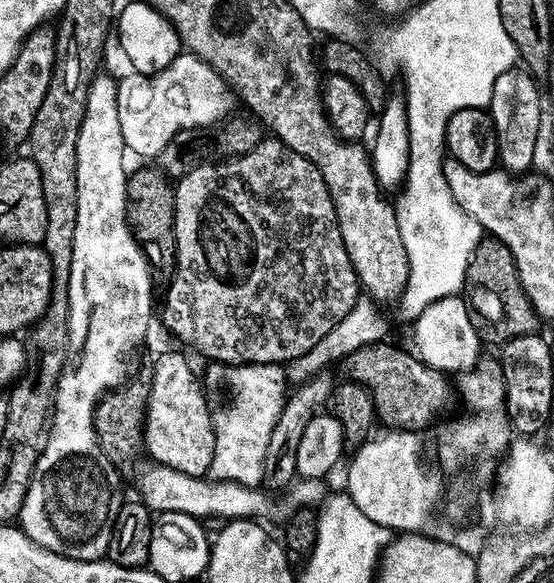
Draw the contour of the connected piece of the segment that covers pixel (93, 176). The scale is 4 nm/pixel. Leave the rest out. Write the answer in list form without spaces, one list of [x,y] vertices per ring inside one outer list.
[[[103,72],[97,73],[88,84],[88,98],[84,101],[84,118],[81,120],[80,130],[76,133],[76,223],[74,224],[74,252],[70,256],[70,280],[68,281],[68,299],[70,300],[70,320],[68,321],[68,341],[70,343],[70,353],[64,363],[64,371],[60,374],[60,379],[56,384],[56,396],[52,407],[52,417],[48,427],[48,433],[44,440],[44,446],[40,449],[40,455],[36,461],[36,467],[32,473],[32,479],[26,492],[26,500],[20,509],[18,525],[24,531],[24,535],[34,544],[46,548],[50,552],[58,552],[67,558],[74,560],[98,560],[104,558],[108,552],[110,536],[112,535],[112,523],[114,521],[114,505],[116,494],[112,489],[116,482],[112,479],[113,459],[102,452],[98,444],[98,436],[94,432],[94,412],[96,405],[101,398],[110,390],[123,387],[129,381],[132,369],[136,366],[136,345],[144,338],[144,333],[148,330],[148,321],[152,318],[152,277],[153,271],[150,269],[144,251],[134,240],[132,230],[128,227],[128,213],[126,212],[126,169],[124,170],[124,154],[126,155],[122,132],[118,124],[118,106],[116,100],[115,77],[111,78]]]

